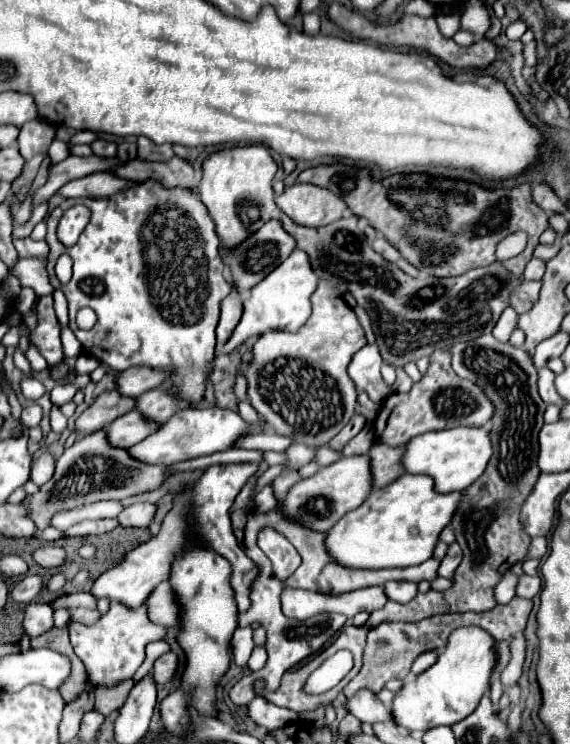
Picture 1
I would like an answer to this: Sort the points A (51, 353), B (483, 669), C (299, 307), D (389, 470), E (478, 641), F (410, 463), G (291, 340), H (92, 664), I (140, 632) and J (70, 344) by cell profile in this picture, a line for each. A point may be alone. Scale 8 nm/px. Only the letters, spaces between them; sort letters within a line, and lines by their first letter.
A
B E
C
D
F
G
H I
J

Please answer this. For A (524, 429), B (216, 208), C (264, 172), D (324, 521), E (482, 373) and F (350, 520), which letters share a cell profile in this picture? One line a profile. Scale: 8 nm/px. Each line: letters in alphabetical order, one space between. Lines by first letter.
A E
B C
D
F

